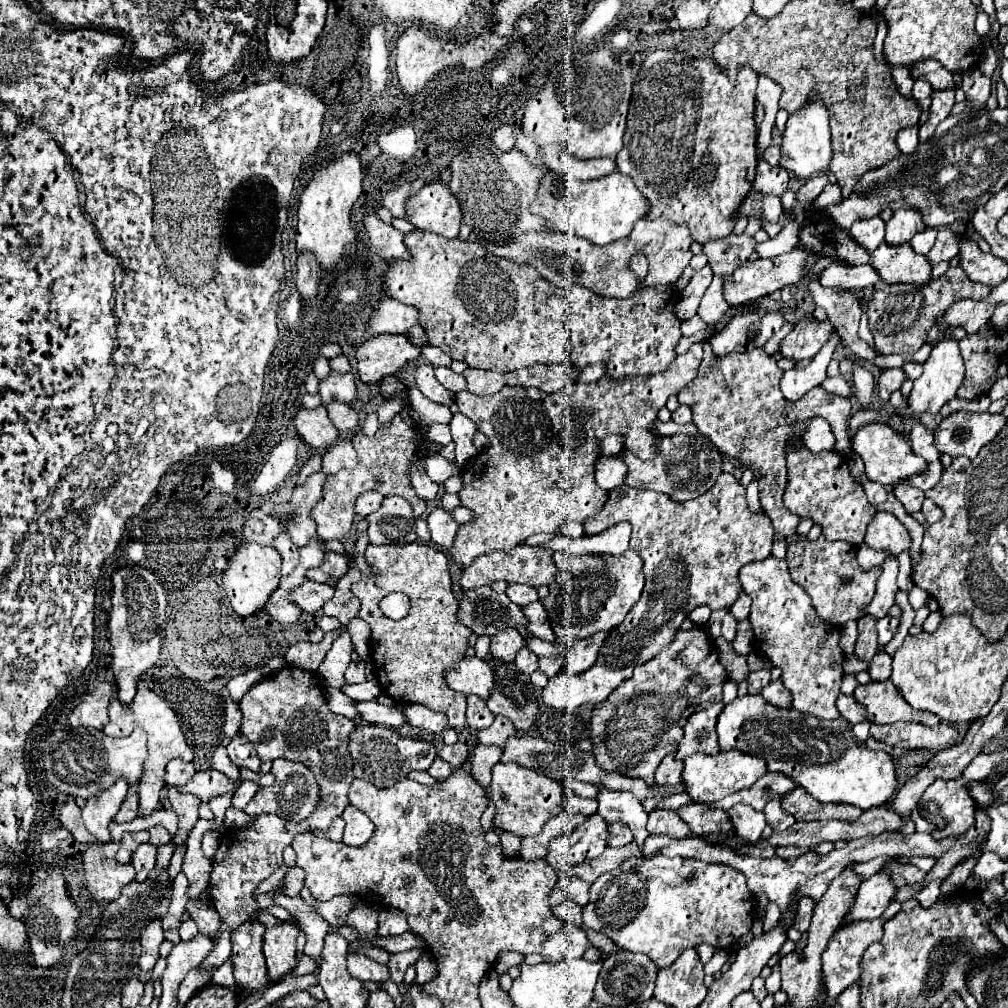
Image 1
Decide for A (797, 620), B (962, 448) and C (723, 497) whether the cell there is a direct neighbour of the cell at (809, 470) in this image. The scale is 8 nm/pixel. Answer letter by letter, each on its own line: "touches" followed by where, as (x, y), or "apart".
A: apart
B: apart
C: apart

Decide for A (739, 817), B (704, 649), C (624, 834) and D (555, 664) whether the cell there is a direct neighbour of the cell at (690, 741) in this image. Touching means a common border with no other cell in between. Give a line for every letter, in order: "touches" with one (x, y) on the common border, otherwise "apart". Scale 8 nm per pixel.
A: apart
B: touches (690, 716)
C: apart
D: apart

